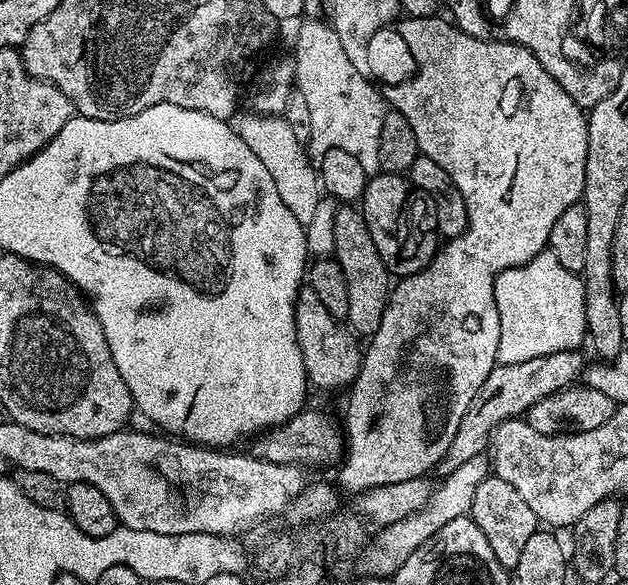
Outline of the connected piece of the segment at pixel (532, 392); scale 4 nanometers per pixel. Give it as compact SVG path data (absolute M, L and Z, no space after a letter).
M578 349L562 350L533 360L521 360L521 364L495 365L493 372L485 376L485 384L481 384L477 396L473 396L465 416L461 416L454 434L450 435L447 453L437 467L438 473L443 476L451 474L473 456L483 454L488 449L491 433L502 422L526 415L533 404L568 389L585 369L585 361L579 353Z

